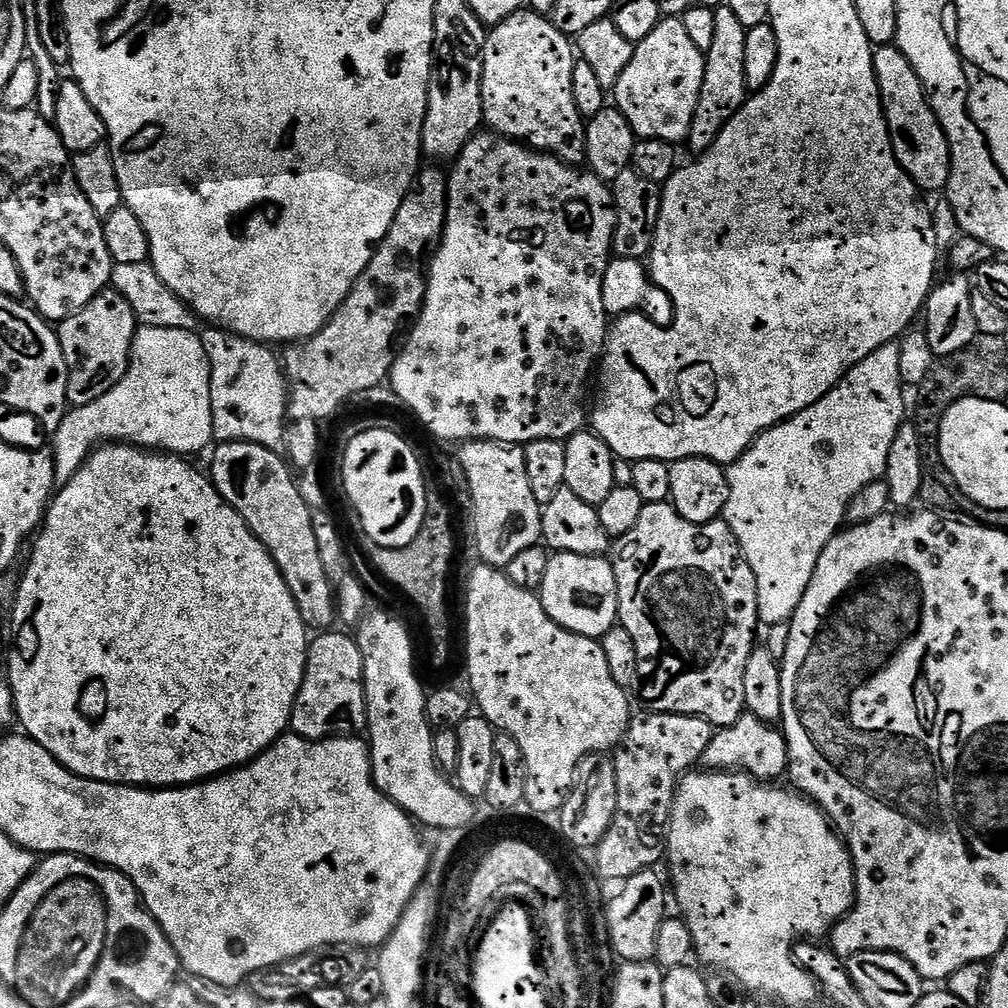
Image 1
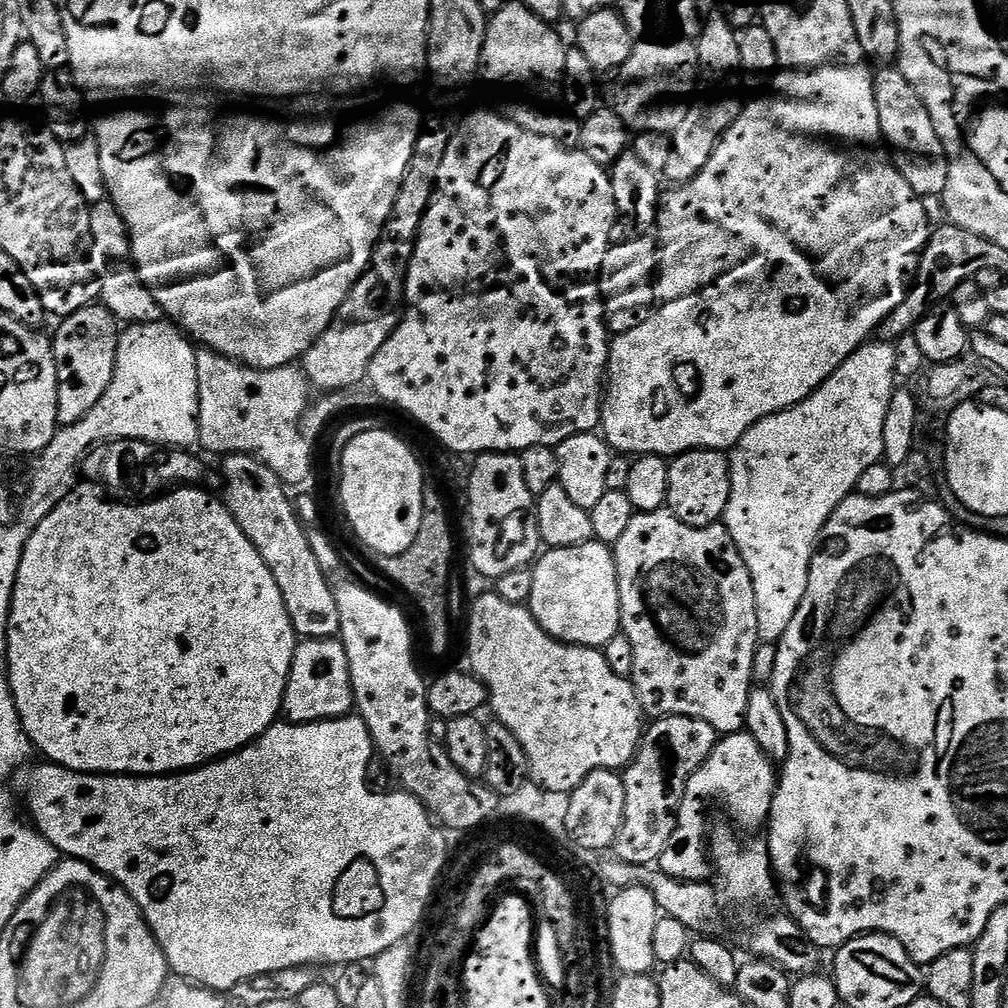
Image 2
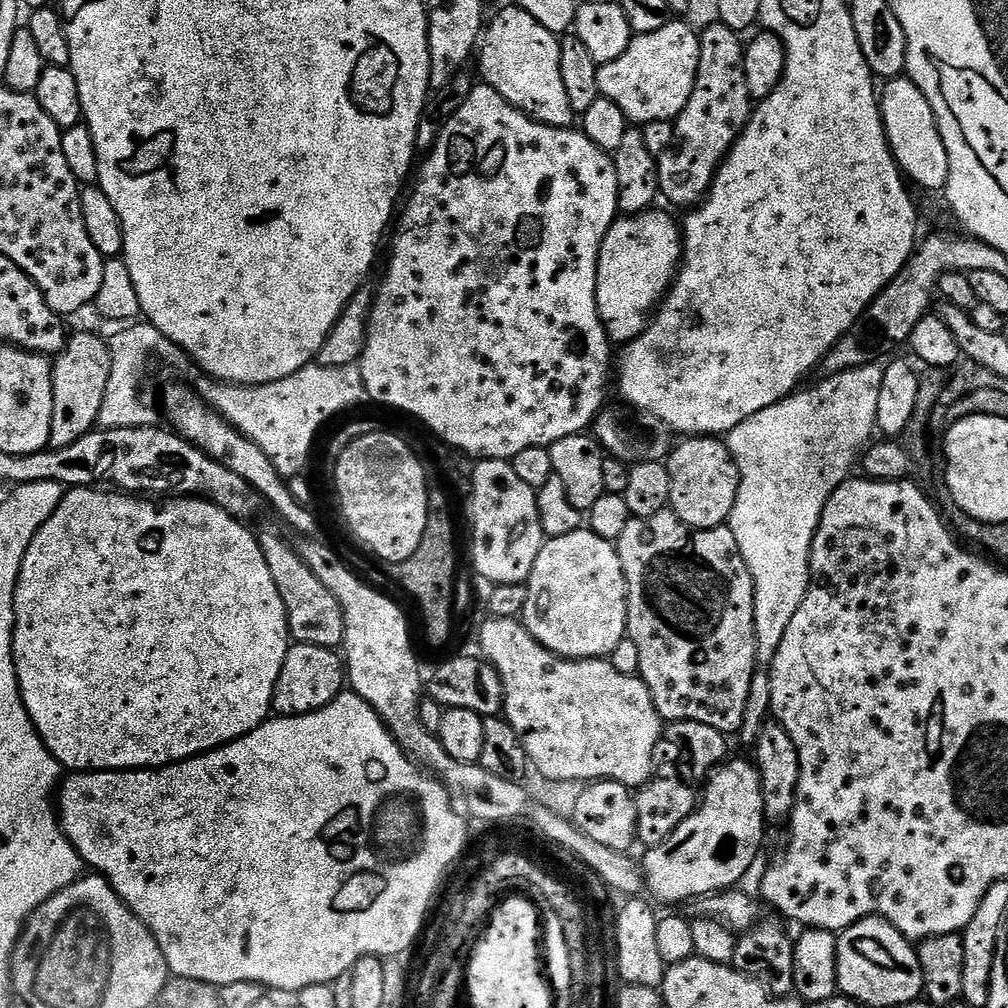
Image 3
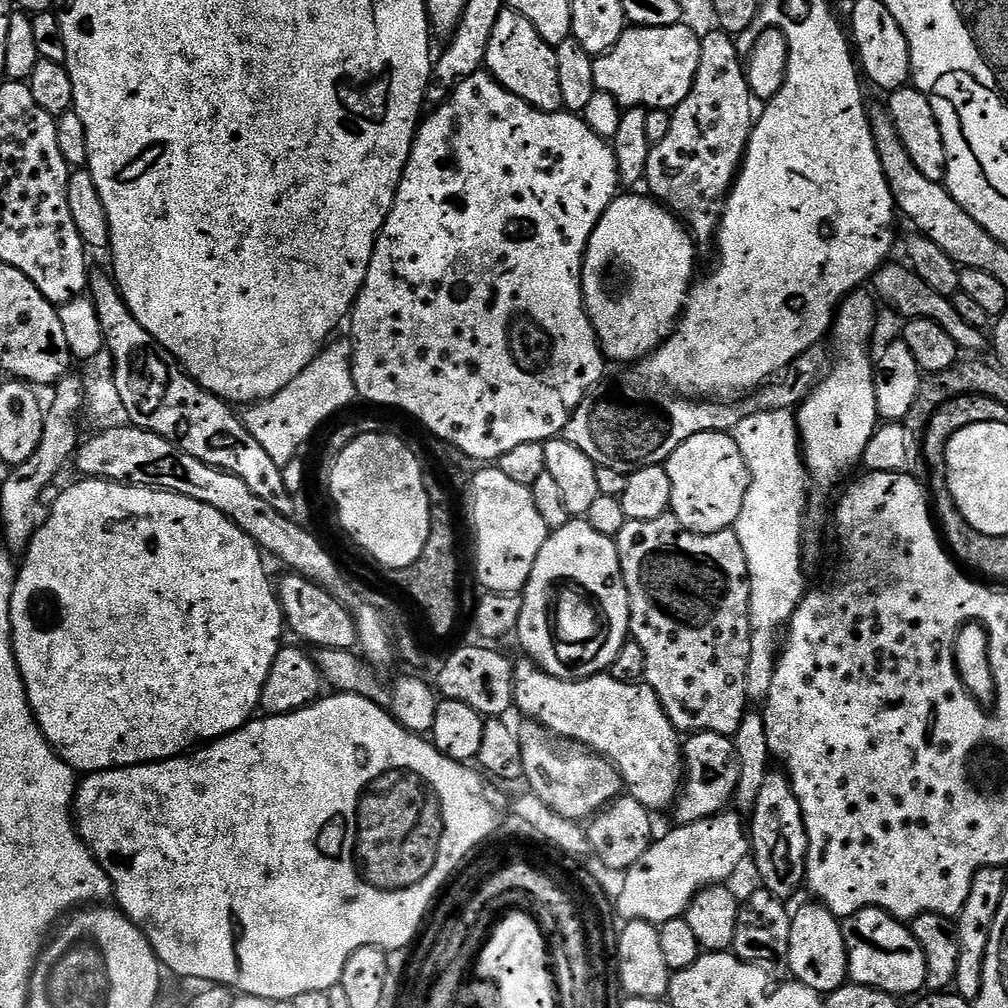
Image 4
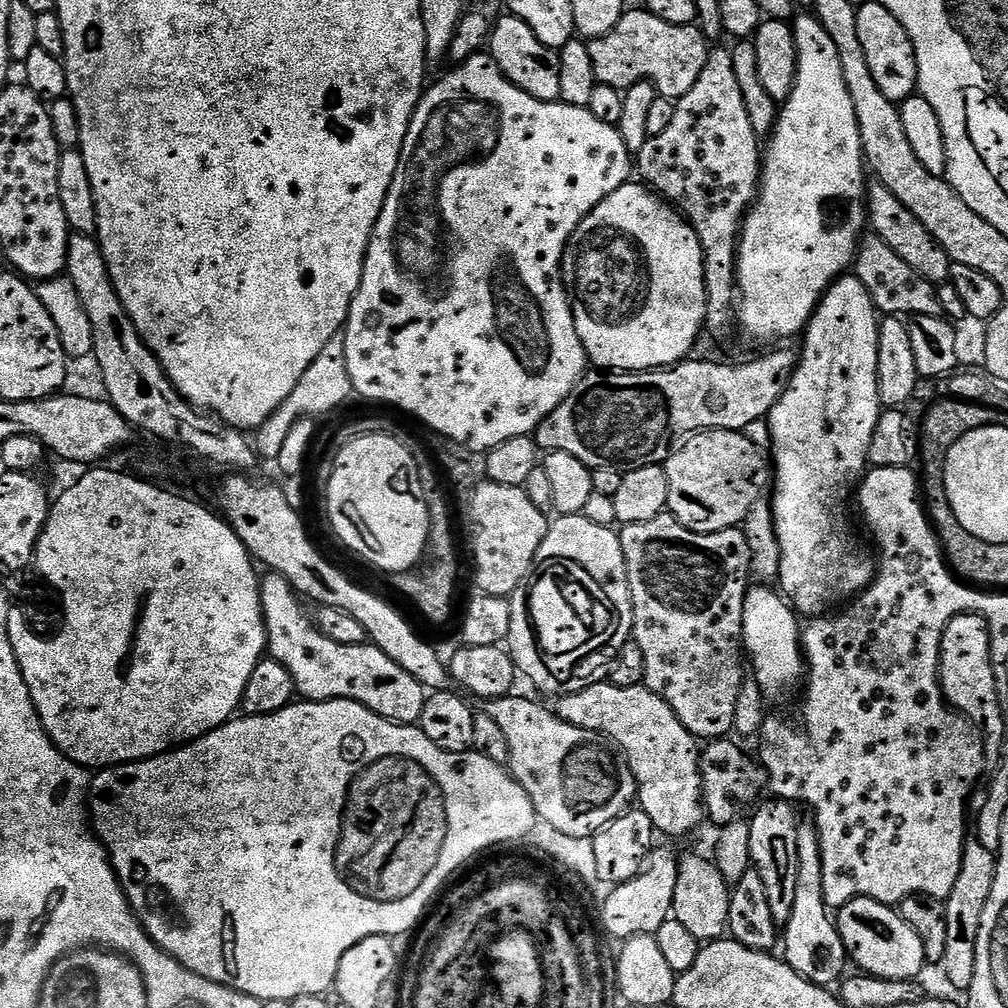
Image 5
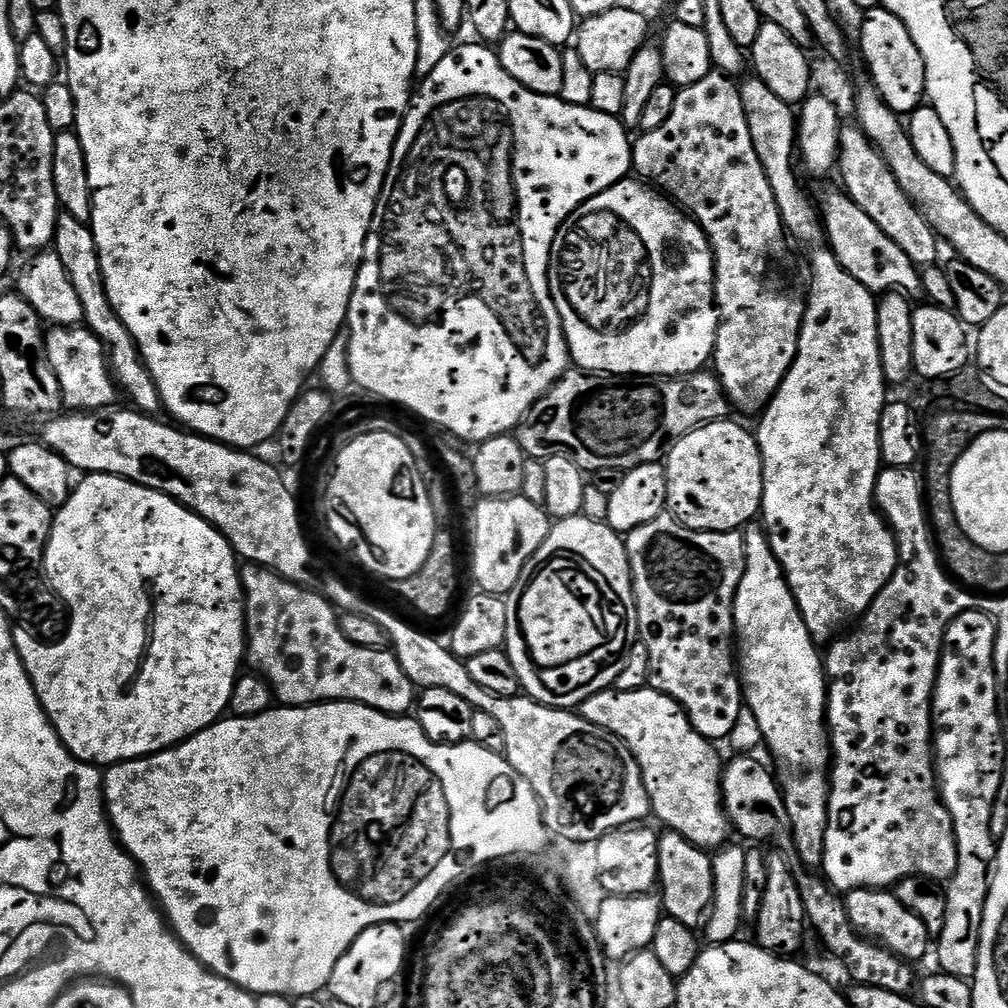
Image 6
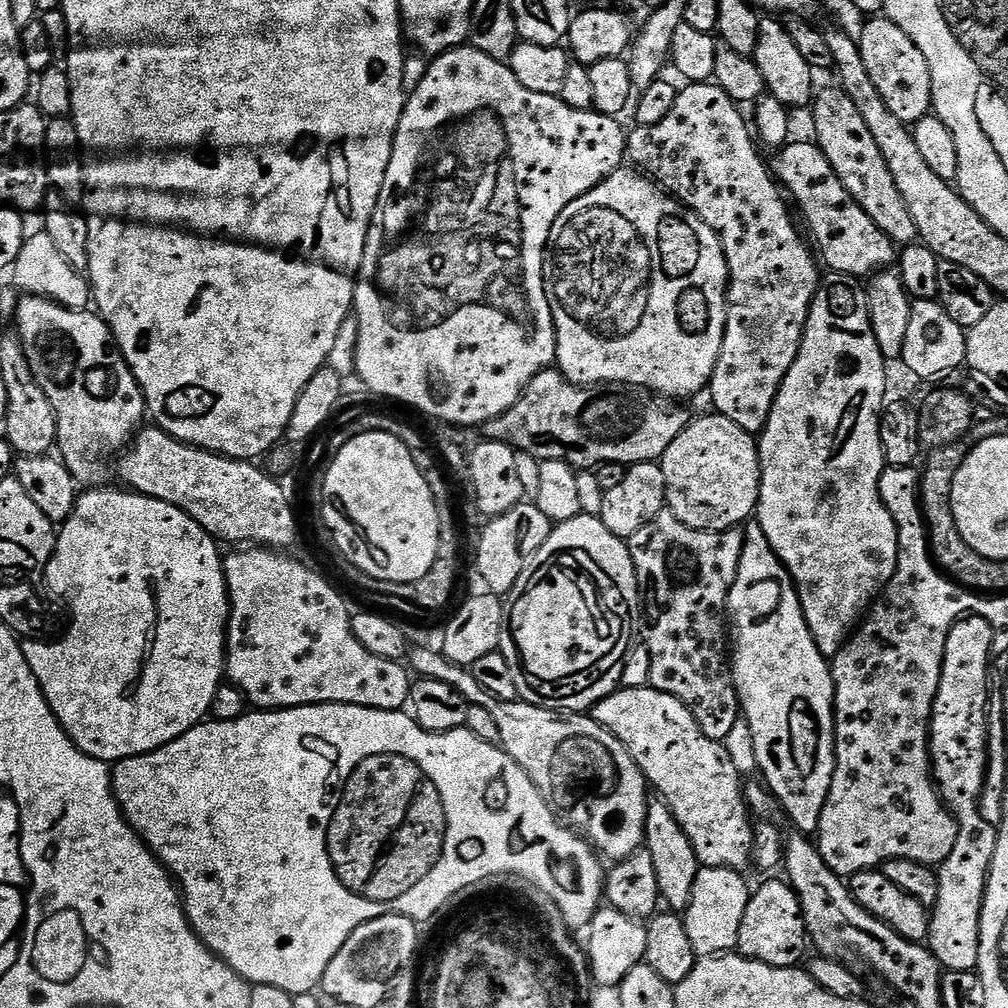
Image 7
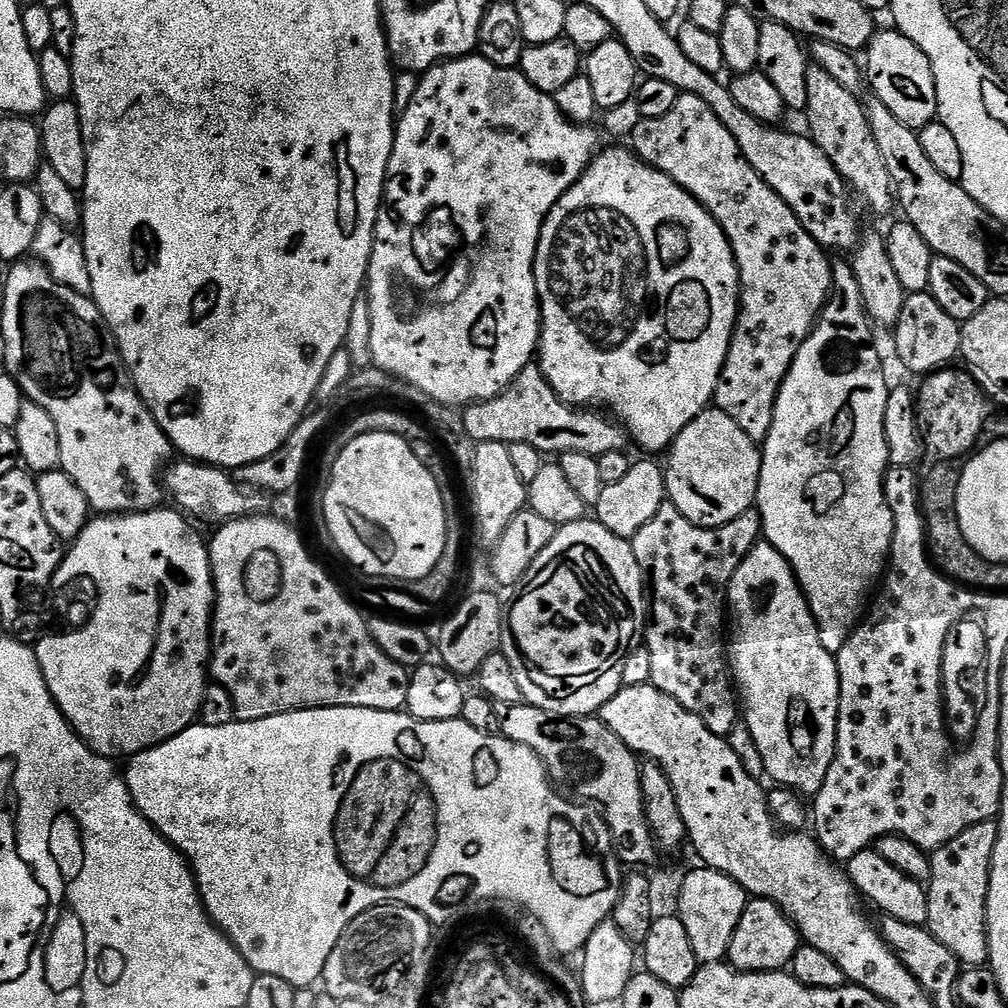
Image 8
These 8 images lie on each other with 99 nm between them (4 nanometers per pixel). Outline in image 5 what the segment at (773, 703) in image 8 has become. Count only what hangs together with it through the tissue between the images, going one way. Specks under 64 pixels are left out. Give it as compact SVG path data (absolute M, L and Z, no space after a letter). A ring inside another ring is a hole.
M749 587L748 596L744 599L744 635L742 637L744 650L750 661L751 675L758 682L760 689L769 701L794 691L799 684L801 687L806 676L806 657L802 647L802 624L799 624L801 621L791 603L775 587L773 588ZM812 822L801 823L798 829L798 891L794 893L794 911L790 913L790 922L782 928L782 948L783 944L782 956L787 964L799 976L813 980L821 986L831 985L831 980L839 981L840 971L844 964L849 963L848 951L838 934L836 921L824 901L820 831Z

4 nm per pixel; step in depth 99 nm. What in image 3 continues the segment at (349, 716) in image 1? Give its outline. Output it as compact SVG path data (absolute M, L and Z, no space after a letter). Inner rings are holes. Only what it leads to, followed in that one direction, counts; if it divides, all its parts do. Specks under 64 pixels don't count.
M293 643L286 654L286 662L282 662L282 674L278 674L278 682L272 699L272 712L277 716L305 716L322 710L327 704L334 702L334 698L338 698L345 688L346 664L337 649Z

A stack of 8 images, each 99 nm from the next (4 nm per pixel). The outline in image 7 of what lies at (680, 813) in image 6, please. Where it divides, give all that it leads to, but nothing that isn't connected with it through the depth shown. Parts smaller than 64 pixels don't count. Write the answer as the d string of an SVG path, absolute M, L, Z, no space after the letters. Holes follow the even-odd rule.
M654 687L620 688L610 693L605 700L590 709L593 720L597 720L603 728L610 730L626 746L626 750L634 758L634 762L642 770L644 779L668 803L674 818L678 818L678 826L690 838L696 856L705 868L732 868L744 870L752 860L754 847L754 824L748 821L750 809L744 799L745 785L740 784L742 773L730 762L730 754L726 754L723 743L706 738L698 726L698 722L674 698Z

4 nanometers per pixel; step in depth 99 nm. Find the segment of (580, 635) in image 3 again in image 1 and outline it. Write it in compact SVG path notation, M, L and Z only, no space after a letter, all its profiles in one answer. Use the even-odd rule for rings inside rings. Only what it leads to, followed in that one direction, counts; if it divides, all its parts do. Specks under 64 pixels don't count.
M557 552L546 566L546 578L538 593L546 614L558 626L574 634L603 638L610 629L617 627L620 615L618 586L611 559L604 556L583 556Z

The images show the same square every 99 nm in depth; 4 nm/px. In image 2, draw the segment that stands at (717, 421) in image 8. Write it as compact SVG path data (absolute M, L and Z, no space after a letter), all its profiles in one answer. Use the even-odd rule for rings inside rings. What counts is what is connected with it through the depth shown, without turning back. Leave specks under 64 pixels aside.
M697 450L682 452L669 463L670 494L667 507L686 526L709 528L724 519L724 511L730 502L732 470L730 460L720 450Z

